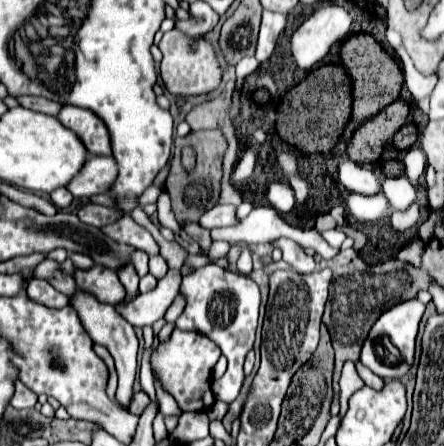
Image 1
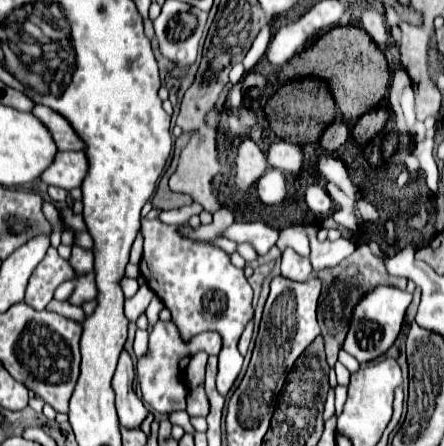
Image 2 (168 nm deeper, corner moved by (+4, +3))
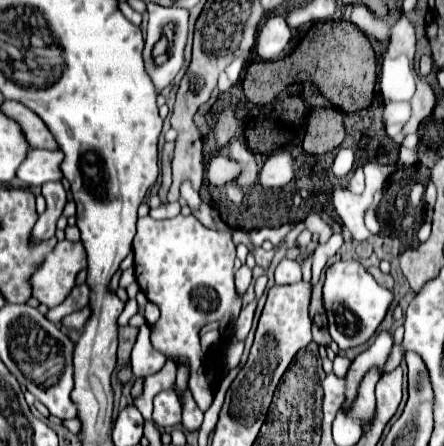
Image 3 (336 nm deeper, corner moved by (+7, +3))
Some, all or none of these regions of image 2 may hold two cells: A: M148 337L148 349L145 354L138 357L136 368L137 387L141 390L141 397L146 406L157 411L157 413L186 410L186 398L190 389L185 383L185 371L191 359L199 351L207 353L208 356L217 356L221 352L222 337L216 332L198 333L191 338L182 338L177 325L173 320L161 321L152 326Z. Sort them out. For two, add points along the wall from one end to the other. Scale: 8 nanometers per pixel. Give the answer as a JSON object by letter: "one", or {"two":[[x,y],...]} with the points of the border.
{"A":"one"}

